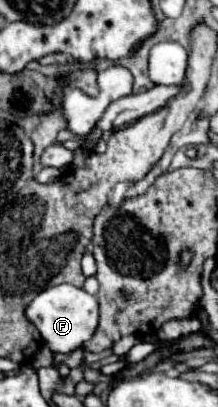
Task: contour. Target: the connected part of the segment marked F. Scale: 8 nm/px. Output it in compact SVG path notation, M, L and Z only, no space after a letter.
M62 283L38 293L28 305L26 315L36 325L52 353L70 353L82 347L82 343L86 343L94 335L98 327L98 299L84 289Z

